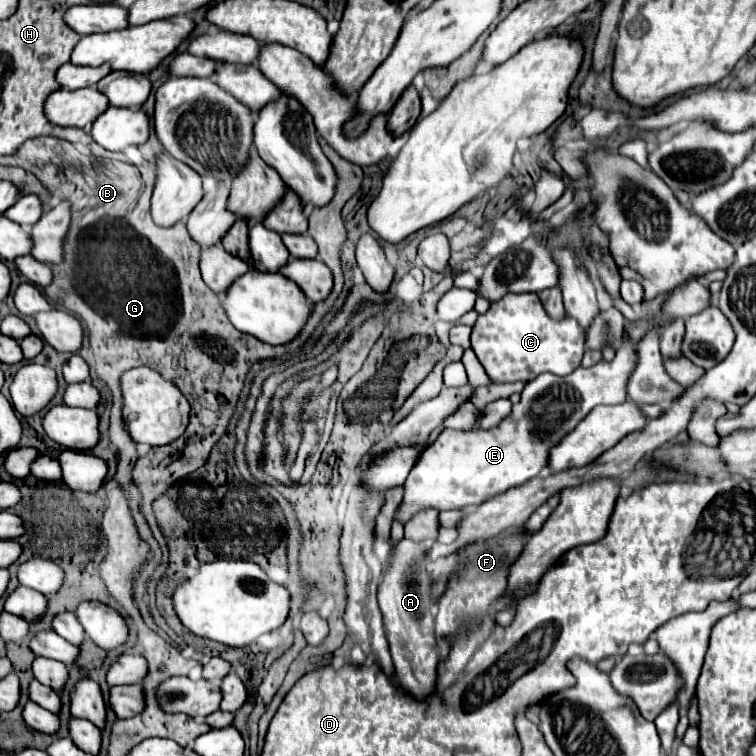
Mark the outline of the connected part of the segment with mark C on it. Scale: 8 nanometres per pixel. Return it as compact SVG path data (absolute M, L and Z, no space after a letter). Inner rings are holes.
M524 292L524 294L506 294L498 302L492 302L486 314L480 314L474 328L472 328L472 350L476 352L480 364L486 368L492 384L516 382L516 380L534 380L538 374L550 372L556 376L570 374L582 362L584 354L584 330L578 326L573 318L552 320L544 314L544 306L540 304L538 294Z

